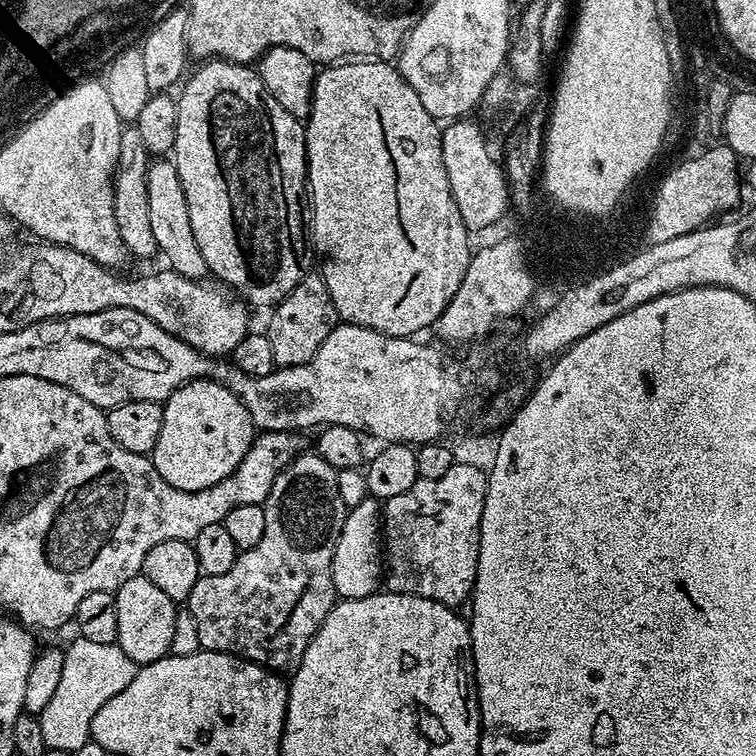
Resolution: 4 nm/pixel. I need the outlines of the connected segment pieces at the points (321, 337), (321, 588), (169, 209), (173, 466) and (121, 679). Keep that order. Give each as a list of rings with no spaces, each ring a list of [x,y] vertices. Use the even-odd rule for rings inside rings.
[[[316,270],[309,271],[281,304],[271,309],[270,315],[272,317],[268,320],[266,335],[270,350],[274,350],[274,362],[281,368],[310,363],[314,354],[318,354],[318,346],[326,342],[326,334],[330,334],[330,330],[334,330],[338,323],[330,290],[326,290],[326,282]]]
[[[297,454],[289,464],[274,478],[274,486],[270,486],[270,494],[264,499],[264,513],[266,514],[266,534],[262,534],[262,542],[250,550],[240,552],[237,555],[234,566],[226,570],[226,574],[214,574],[213,576],[201,575],[198,582],[194,582],[194,590],[190,590],[186,601],[186,610],[194,618],[194,627],[198,630],[198,642],[205,652],[225,652],[231,656],[241,656],[243,660],[249,660],[260,664],[277,674],[291,674],[302,662],[302,654],[306,654],[306,646],[310,646],[310,638],[322,626],[326,614],[336,604],[338,599],[334,590],[334,578],[332,577],[332,559],[334,558],[334,546],[338,546],[338,538],[342,534],[342,522],[346,515],[346,509],[342,498],[338,494],[337,469],[330,466],[322,457],[309,454]]]
[[[156,158],[147,165],[146,210],[150,214],[150,230],[154,233],[159,255],[169,269],[191,280],[204,280],[209,275],[206,258],[198,250],[194,229],[190,226],[190,210],[186,210],[186,194],[182,194],[182,182],[178,178],[175,163],[168,158]]]
[[[189,380],[163,401],[162,434],[150,454],[152,464],[170,486],[183,492],[206,490],[231,476],[246,458],[254,439],[252,419],[230,389],[216,380]]]
[[[73,640],[72,645],[64,648],[62,678],[58,681],[54,698],[50,698],[46,710],[38,713],[45,748],[66,750],[70,754],[76,754],[79,748],[89,747],[94,714],[98,714],[114,694],[122,694],[122,690],[130,686],[138,667],[133,660],[126,658],[126,654],[122,654],[115,643]]]

